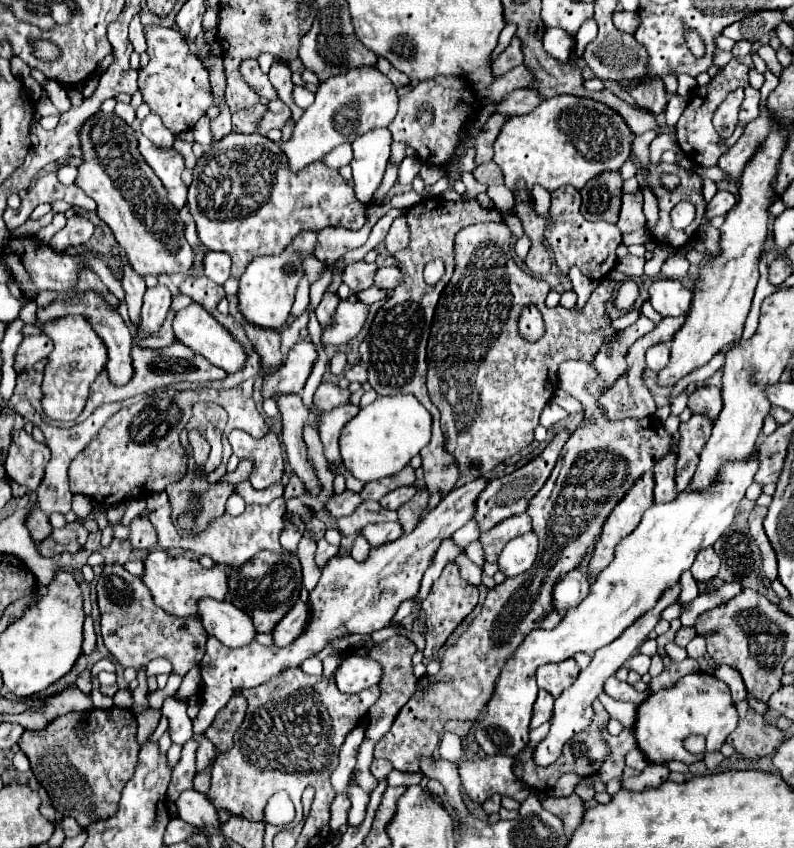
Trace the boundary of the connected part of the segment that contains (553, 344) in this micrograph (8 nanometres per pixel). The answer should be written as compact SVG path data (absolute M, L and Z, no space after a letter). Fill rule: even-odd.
M486 221L486 223L478 223L478 225L470 225L466 229L462 229L458 235L456 235L456 271L452 275L452 281L450 285L444 289L440 301L438 301L438 307L436 307L436 315L434 315L434 323L432 323L432 335L428 339L428 379L426 379L426 385L428 385L428 395L432 399L432 403L440 409L442 413L442 431L444 431L444 437L446 437L446 449L456 457L458 461L458 469L460 469L460 475L486 475L488 471L492 471L498 463L506 461L508 457L516 455L518 451L522 451L524 447L528 447L532 441L534 441L534 429L538 425L538 417L542 413L542 409L548 405L548 401L554 397L554 391L558 387L558 365L566 359L580 359L580 361L592 361L594 355L598 353L598 349L602 349L604 345L604 337L612 335L614 329L610 327L610 319L606 317L606 303L610 301L612 293L614 293L614 287L616 287L616 281L610 281L610 279L604 279L600 281L600 285L592 291L586 307L578 313L574 309L564 309L564 307L554 307L554 309L548 309L544 305L544 299L548 295L548 283L542 281L542 279L536 279L528 273L524 273L516 263L514 259L510 257L510 239L512 239L512 231L506 227L506 223L498 223L498 221ZM526 305L536 305L544 317L544 345L532 345L530 341L522 339L522 335L518 333L518 317L522 313L522 309Z

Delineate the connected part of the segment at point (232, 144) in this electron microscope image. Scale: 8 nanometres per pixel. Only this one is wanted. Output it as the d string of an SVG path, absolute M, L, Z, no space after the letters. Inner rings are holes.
M230 133L224 139L212 143L194 167L194 179L188 189L188 203L200 241L212 251L230 253L234 279L242 277L254 257L282 253L282 249L286 249L286 245L290 245L290 241L300 231L318 231L330 225L358 231L366 221L364 205L358 203L354 189L346 185L346 179L342 179L336 169L330 169L316 161L306 169L292 173L280 145L258 133Z

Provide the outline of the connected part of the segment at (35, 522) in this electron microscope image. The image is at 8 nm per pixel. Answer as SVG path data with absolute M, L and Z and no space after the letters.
M32 509L28 513L26 525L28 525L28 531L30 531L30 535L32 535L36 545L38 545L38 541L44 541L52 533L52 525L48 521L48 515L42 513L40 509Z

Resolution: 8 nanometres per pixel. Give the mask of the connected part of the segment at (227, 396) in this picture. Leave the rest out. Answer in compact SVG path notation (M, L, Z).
M242 381L234 389L216 389L216 393L210 389L210 401L226 409L228 431L242 429L254 438L262 438L268 433L268 425L252 401L252 383L254 381Z

